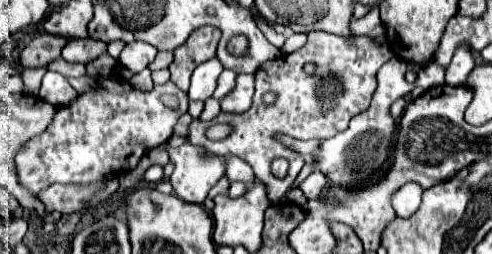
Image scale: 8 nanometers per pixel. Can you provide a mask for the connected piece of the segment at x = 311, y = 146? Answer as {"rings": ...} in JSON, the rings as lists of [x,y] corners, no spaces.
{"rings":[[[286,136],[280,138],[286,146],[292,146],[296,152],[300,152],[304,158],[312,158],[314,152],[320,148],[322,140],[308,140],[308,142],[298,142],[298,140],[288,140]]]}

